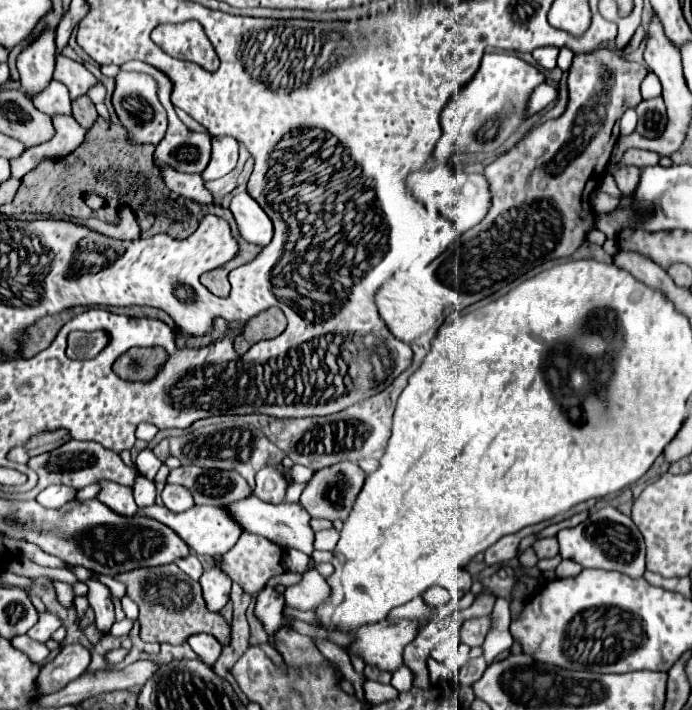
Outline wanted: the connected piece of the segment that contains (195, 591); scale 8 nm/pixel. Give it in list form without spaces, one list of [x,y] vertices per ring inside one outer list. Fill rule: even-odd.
[[[174,563],[162,565],[162,567],[148,567],[148,569],[134,569],[122,575],[116,575],[122,583],[126,583],[126,593],[136,605],[140,607],[140,625],[142,629],[148,629],[148,635],[142,635],[148,643],[170,643],[180,645],[190,635],[196,633],[208,633],[216,637],[222,645],[230,643],[230,625],[222,617],[222,613],[208,611],[200,583],[190,579],[186,573],[182,573]]]

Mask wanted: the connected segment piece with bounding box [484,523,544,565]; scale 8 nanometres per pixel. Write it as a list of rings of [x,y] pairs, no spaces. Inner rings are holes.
[[[538,523],[538,525],[530,525],[530,527],[524,527],[520,529],[518,533],[512,533],[512,535],[504,535],[498,543],[494,543],[492,547],[488,547],[488,551],[484,553],[484,561],[488,565],[494,565],[496,561],[504,561],[504,559],[516,559],[518,557],[518,545],[520,541],[530,535],[530,533],[538,533],[540,529],[544,529],[544,523]]]

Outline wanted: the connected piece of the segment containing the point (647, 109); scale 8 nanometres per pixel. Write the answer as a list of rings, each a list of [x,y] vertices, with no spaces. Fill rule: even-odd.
[[[662,97],[656,99],[646,99],[636,107],[638,113],[638,127],[636,131],[642,137],[660,137],[664,127],[666,127],[666,107]]]

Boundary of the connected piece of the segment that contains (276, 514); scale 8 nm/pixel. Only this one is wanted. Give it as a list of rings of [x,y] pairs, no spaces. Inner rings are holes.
[[[254,495],[240,499],[236,503],[228,505],[228,511],[234,515],[234,519],[244,527],[244,531],[248,533],[256,533],[260,537],[270,539],[272,543],[284,547],[284,549],[298,549],[306,555],[310,555],[314,551],[312,543],[314,543],[314,531],[310,527],[310,515],[308,511],[304,511],[304,507],[300,503],[266,503],[262,499],[256,499]]]

